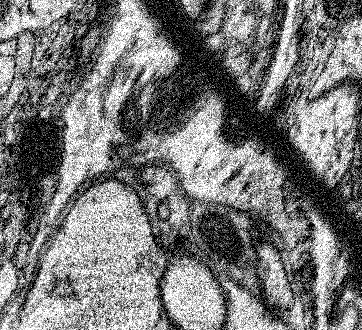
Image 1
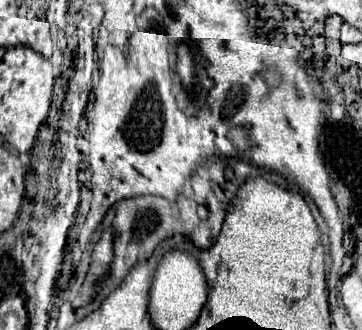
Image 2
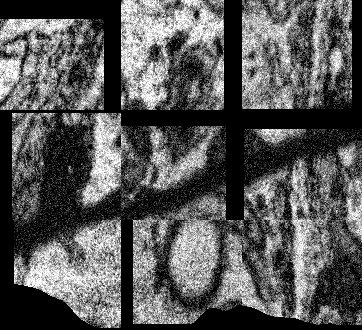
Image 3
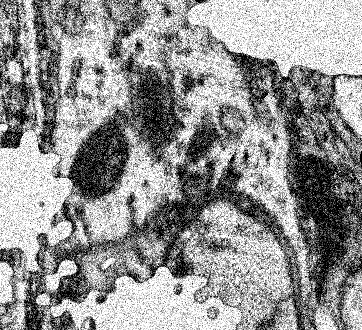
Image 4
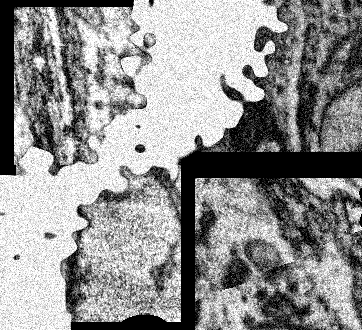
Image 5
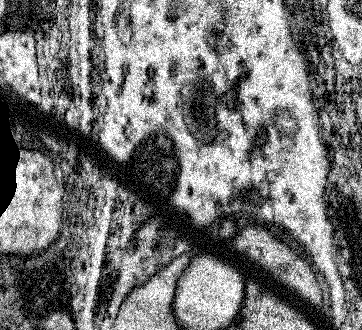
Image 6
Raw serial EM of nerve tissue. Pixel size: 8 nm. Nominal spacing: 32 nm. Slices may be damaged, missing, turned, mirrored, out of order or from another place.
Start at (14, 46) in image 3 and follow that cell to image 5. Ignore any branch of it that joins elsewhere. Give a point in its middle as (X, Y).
(355, 213)

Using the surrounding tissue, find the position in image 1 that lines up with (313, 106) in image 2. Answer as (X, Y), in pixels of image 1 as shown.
(66, 113)

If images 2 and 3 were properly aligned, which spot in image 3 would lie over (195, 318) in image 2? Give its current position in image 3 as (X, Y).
(173, 286)

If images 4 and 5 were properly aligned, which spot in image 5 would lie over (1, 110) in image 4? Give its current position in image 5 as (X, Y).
(24, 100)

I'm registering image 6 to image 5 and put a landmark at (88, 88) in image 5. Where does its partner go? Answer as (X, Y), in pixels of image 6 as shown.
(108, 100)

